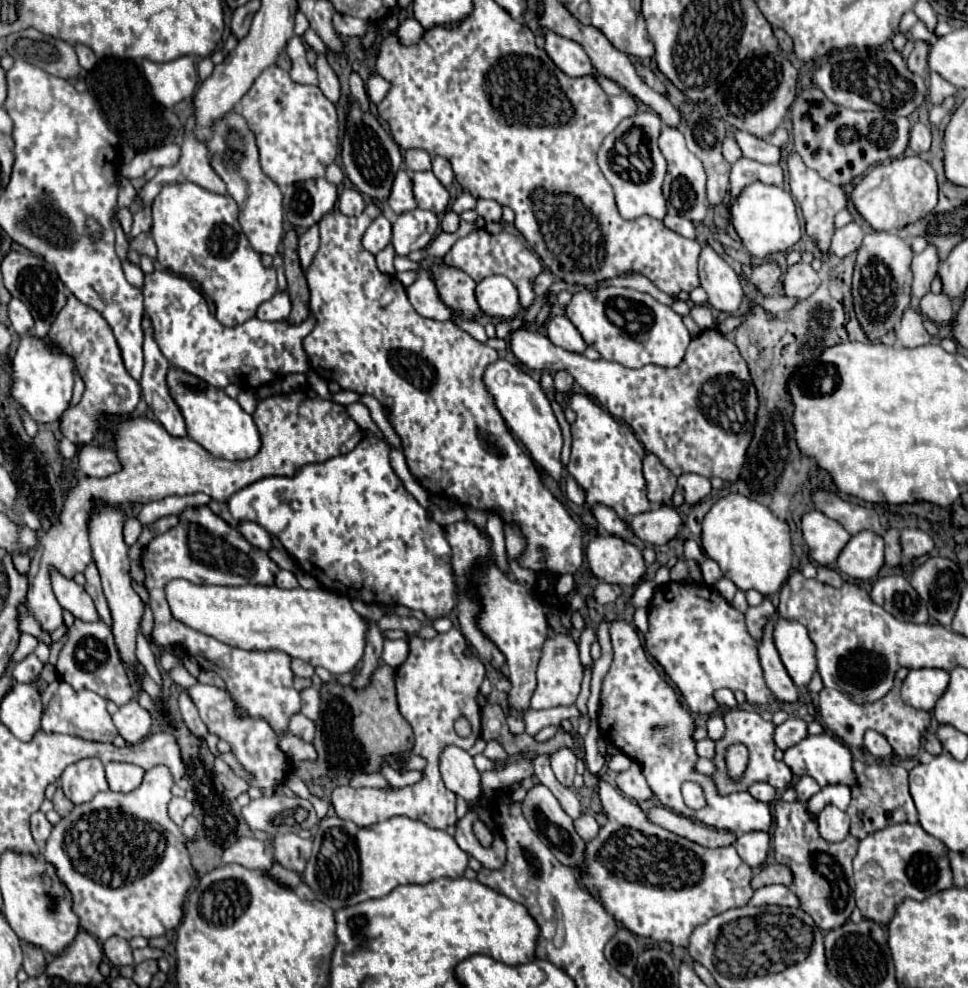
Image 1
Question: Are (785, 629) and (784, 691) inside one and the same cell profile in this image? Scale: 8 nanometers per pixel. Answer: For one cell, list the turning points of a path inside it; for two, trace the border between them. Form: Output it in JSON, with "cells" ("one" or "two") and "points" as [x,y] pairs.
{"cells":"two","points":[[774,620],[773,642],[775,643],[775,648],[789,676],[798,686],[798,689],[802,690]]}

